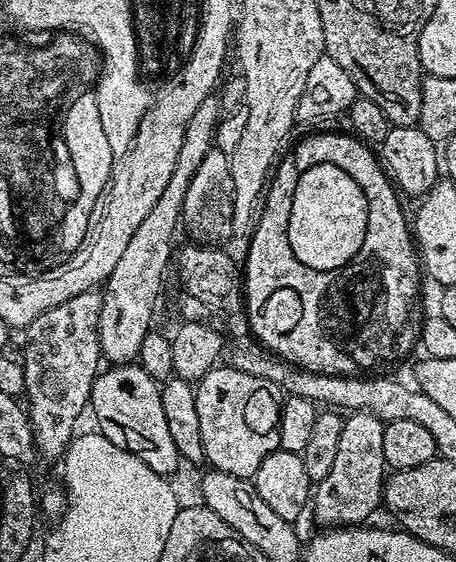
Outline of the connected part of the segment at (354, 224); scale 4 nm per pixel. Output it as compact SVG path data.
M314 164L300 172L290 211L289 240L294 256L306 268L340 270L362 248L367 223L366 196L354 184L354 176L346 176L334 164Z

